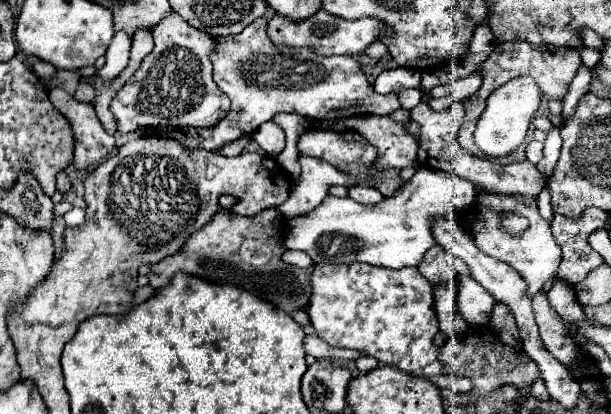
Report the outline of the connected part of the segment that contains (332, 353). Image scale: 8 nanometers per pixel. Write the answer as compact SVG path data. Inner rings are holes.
M306 335L303 340L303 347L306 353L310 353L316 359L333 358L356 361L358 357L364 355L362 351L328 345L322 339L318 339L316 335Z

